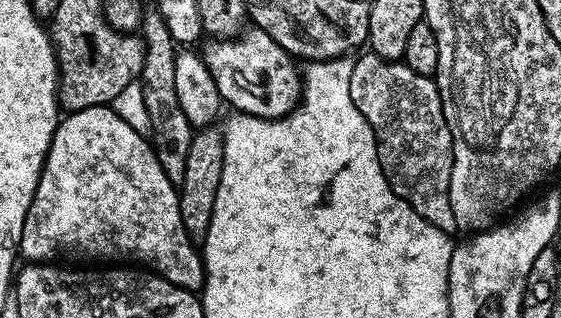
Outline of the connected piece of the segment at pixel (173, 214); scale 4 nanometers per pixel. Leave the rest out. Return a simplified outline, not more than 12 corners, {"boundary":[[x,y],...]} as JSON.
{"boundary":[[108,105],[57,122],[18,251],[206,278],[177,184]]}

